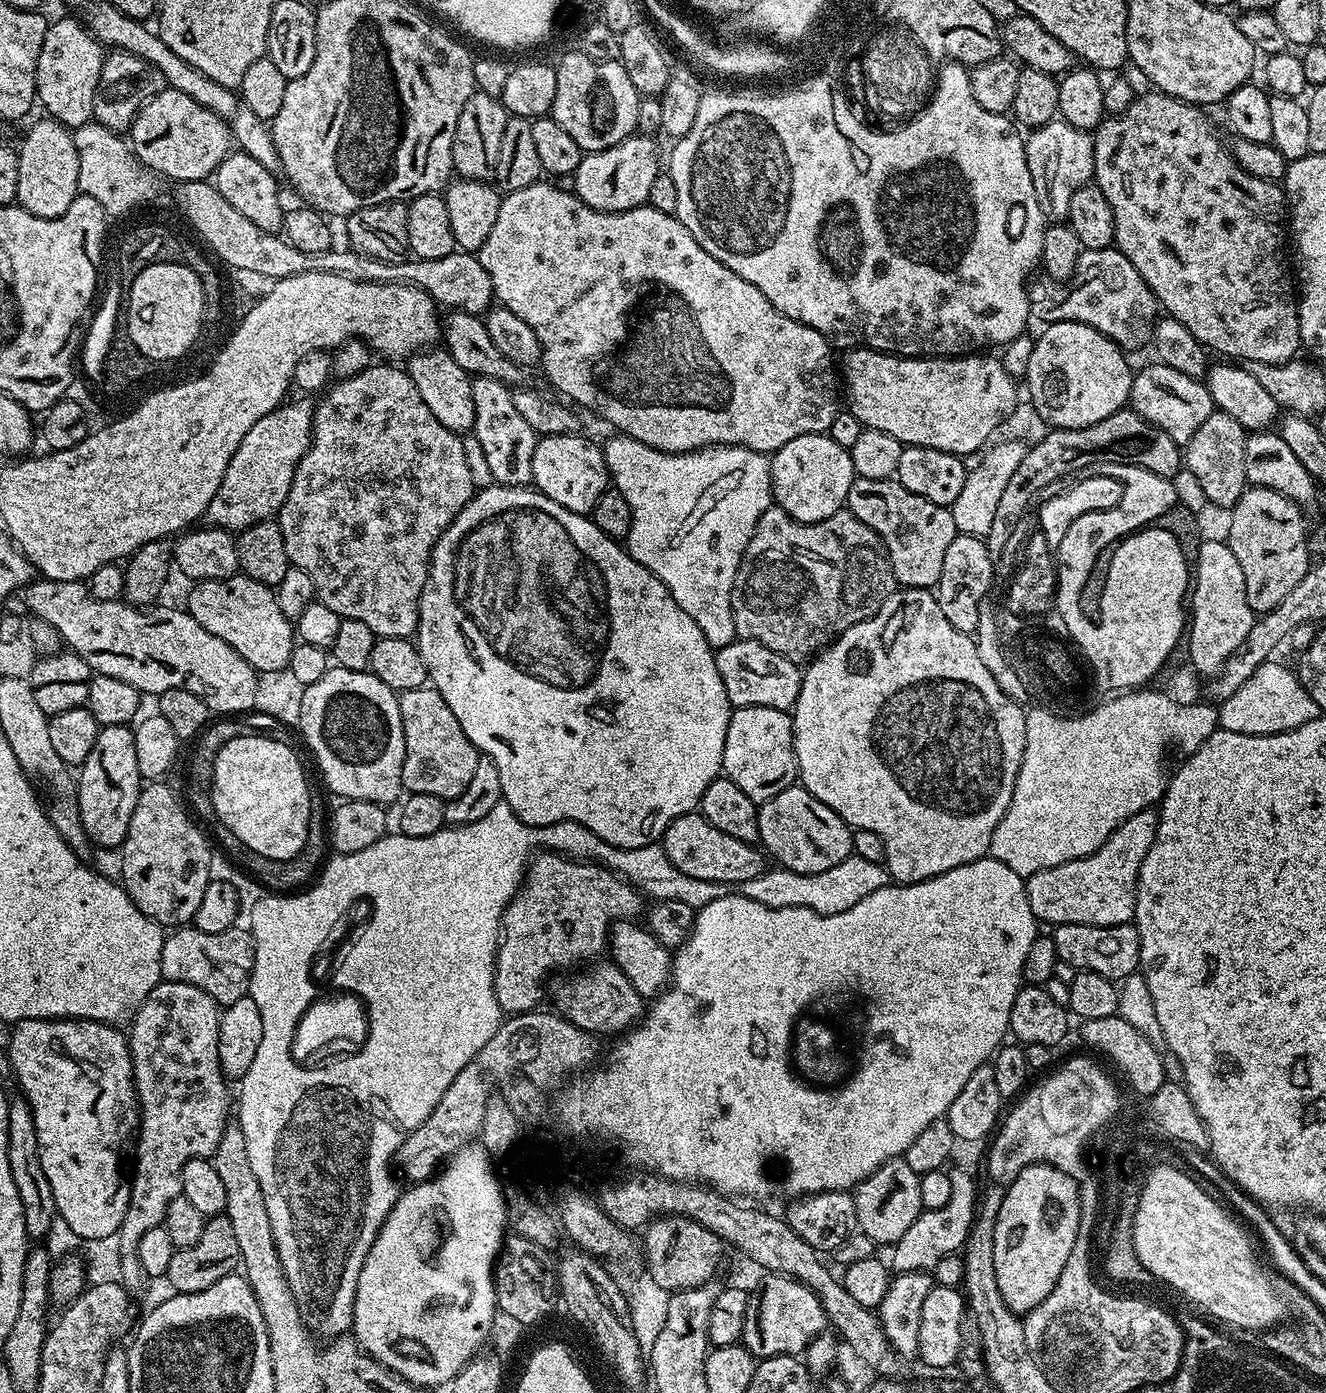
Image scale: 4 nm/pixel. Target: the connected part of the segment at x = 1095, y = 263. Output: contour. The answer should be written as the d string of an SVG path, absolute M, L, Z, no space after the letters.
M1113 246L1102 250L1081 251L1074 274L1063 286L1057 286L1047 278L1040 278L1036 285L1033 283L1028 290L1028 311L1035 319L1037 316L1041 320L1041 325L1057 324L1063 320L1082 322L1086 326L1094 326L1094 330L1124 346L1139 328L1147 329L1157 319L1158 305L1155 294L1146 286L1142 274L1134 270L1130 258L1123 256L1119 248Z

